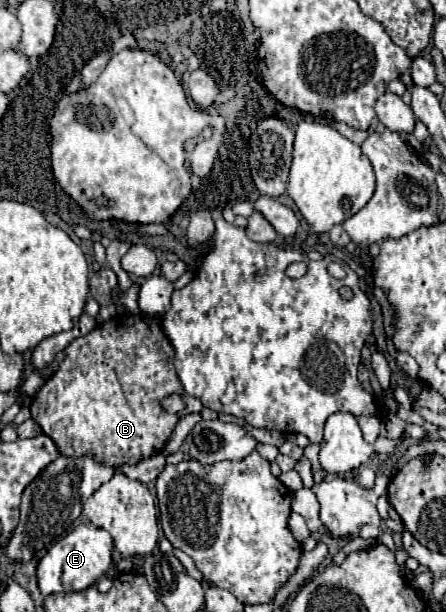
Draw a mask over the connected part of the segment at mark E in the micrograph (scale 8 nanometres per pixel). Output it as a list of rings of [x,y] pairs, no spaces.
[[[76,525],[66,537],[54,543],[48,553],[38,561],[36,577],[42,595],[72,593],[94,585],[112,563],[112,537],[108,531],[92,525]]]

